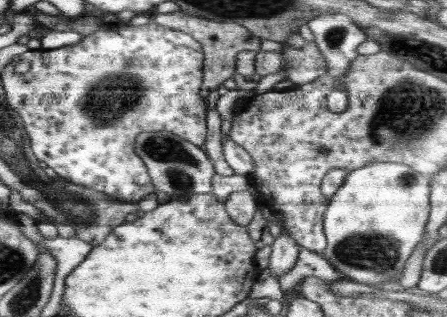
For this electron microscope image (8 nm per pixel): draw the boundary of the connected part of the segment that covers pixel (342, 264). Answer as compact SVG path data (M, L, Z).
M373 162L352 170L344 183L327 204L323 218L326 248L322 255L341 275L353 282L374 285L388 281L397 282L403 274L405 263L420 243L430 212L429 177L413 169L391 162Z

